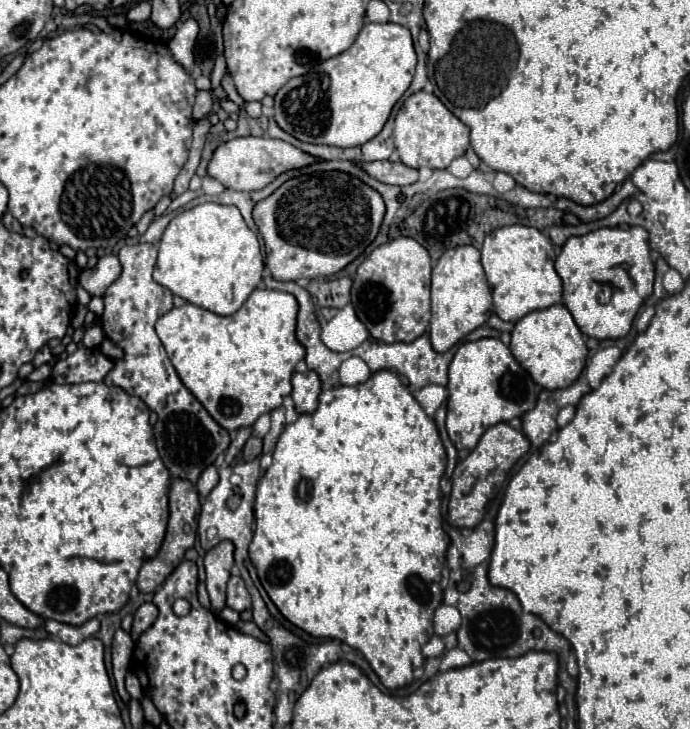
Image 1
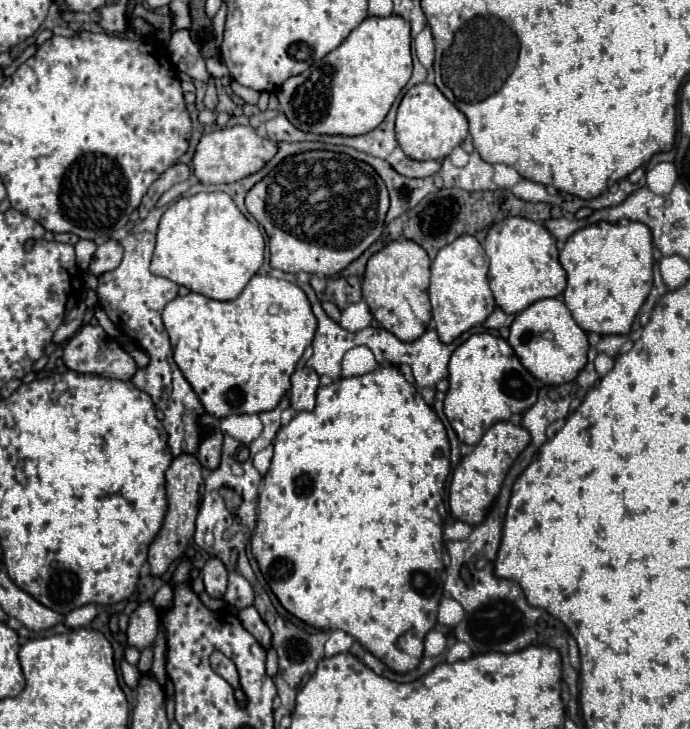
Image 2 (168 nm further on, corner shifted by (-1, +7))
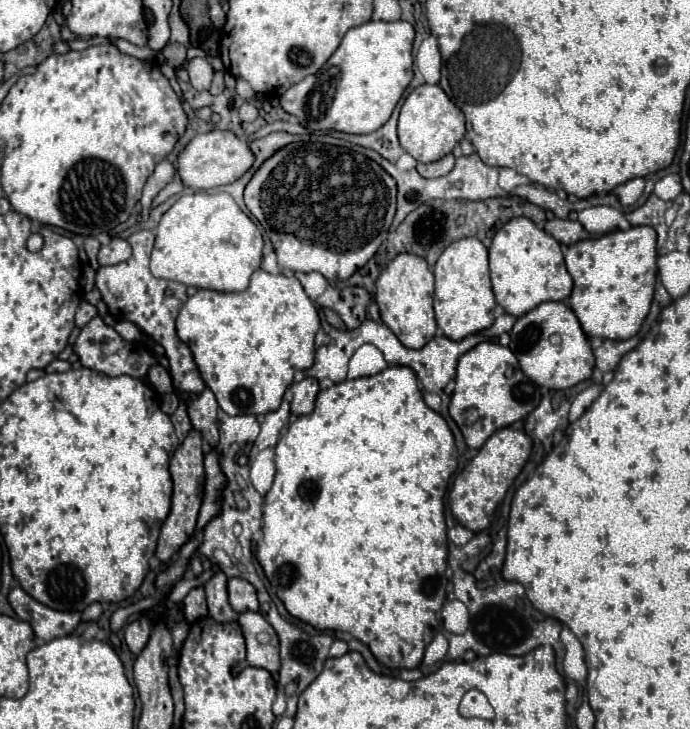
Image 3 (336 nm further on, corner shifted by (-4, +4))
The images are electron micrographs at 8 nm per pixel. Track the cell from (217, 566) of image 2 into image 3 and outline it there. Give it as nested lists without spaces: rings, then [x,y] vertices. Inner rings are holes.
[[[218,571],[206,585],[206,601],[208,601],[208,615],[218,621],[218,623],[230,623],[238,619],[238,613],[230,607],[228,603],[228,593],[226,593],[226,575]]]

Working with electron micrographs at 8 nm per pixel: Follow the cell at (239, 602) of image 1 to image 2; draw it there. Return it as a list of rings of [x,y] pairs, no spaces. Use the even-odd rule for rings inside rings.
[[[239,572],[229,574],[229,588],[225,592],[225,602],[239,610],[253,604],[253,588]]]

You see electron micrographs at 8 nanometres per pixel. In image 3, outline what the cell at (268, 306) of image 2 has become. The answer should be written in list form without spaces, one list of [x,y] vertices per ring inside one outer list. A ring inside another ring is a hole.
[[[256,269],[250,277],[250,285],[246,291],[220,293],[212,289],[198,289],[182,305],[176,319],[176,329],[178,337],[192,349],[200,375],[216,395],[222,411],[228,415],[260,415],[276,411],[280,407],[284,391],[294,379],[294,373],[312,367],[314,337],[320,329],[320,317],[296,277],[286,277],[282,273],[272,275],[264,269]]]

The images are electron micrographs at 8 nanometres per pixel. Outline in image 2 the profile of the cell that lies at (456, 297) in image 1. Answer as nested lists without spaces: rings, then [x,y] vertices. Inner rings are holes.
[[[459,236],[459,240],[441,248],[431,264],[431,286],[429,298],[433,306],[433,320],[439,334],[439,340],[445,344],[453,342],[457,336],[473,328],[475,324],[485,322],[485,318],[493,312],[495,300],[489,288],[489,262],[485,252],[475,236]]]

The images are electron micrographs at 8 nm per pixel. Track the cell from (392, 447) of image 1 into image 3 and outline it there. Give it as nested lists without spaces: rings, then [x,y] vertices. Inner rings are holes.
[[[388,367],[376,375],[360,377],[354,381],[336,383],[330,389],[324,389],[316,397],[316,407],[312,415],[300,415],[290,427],[288,433],[276,443],[276,477],[272,489],[263,500],[262,539],[256,547],[256,559],[262,565],[270,589],[284,603],[290,615],[296,619],[314,625],[322,631],[348,631],[352,637],[366,643],[372,655],[390,669],[414,669],[422,663],[426,645],[442,627],[440,611],[446,601],[446,559],[448,559],[447,526],[444,516],[444,500],[448,479],[458,467],[458,451],[452,431],[444,417],[432,411],[418,387],[418,379],[410,367]]]

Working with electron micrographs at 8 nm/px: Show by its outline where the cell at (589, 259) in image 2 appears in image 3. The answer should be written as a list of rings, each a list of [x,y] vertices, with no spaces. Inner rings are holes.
[[[646,225],[631,226],[628,231],[612,231],[594,241],[586,239],[586,241],[580,241],[580,243],[568,247],[566,267],[574,279],[570,307],[576,313],[578,321],[582,325],[582,331],[588,337],[624,341],[624,339],[634,337],[640,331],[640,327],[650,311],[650,303],[652,303],[652,295],[654,295],[656,257],[658,257],[656,255],[656,231]],[[638,275],[646,281],[646,287],[638,287]]]

